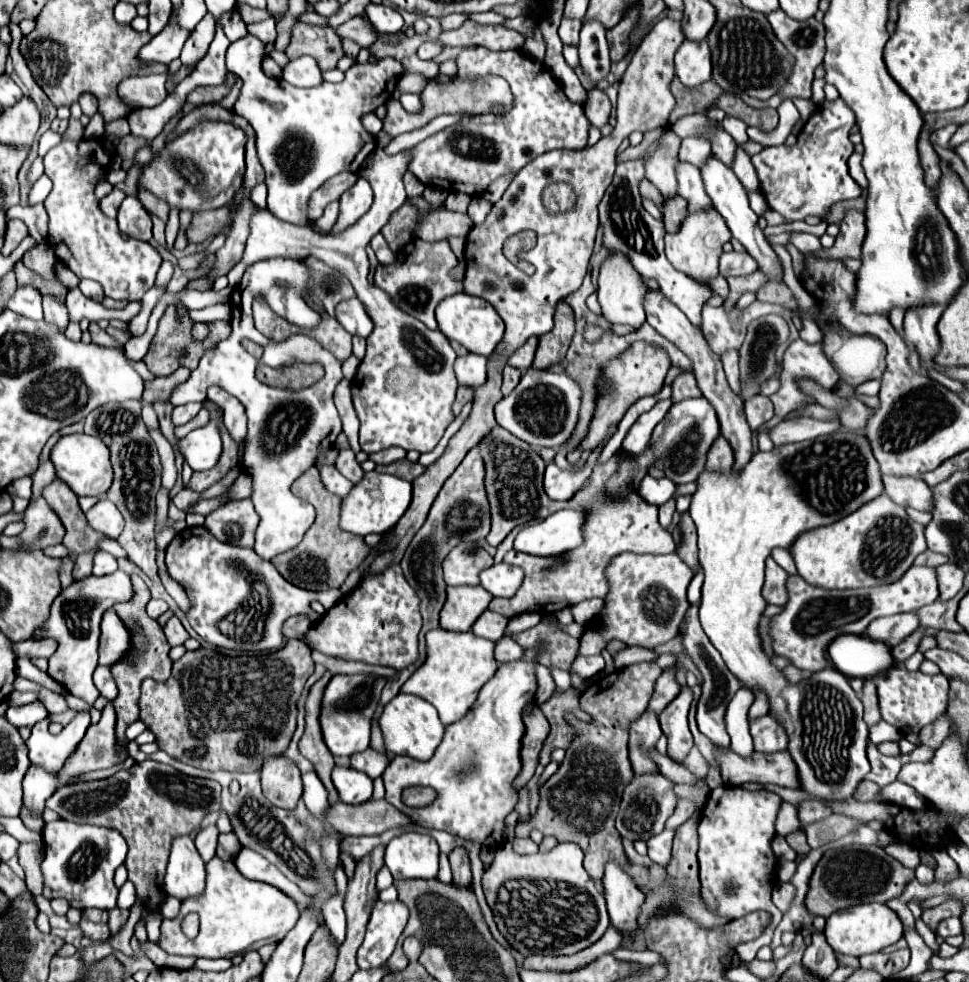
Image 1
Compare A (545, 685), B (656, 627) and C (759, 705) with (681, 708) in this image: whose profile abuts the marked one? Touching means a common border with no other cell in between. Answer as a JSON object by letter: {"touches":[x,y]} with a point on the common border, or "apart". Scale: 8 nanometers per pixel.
{"A":"apart","B":"apart","C":"apart"}

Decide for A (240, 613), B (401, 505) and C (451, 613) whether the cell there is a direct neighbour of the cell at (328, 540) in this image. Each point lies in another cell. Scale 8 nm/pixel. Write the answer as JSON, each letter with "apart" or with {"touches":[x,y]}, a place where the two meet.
{"A":{"touches":[295,584]},"B":{"touches":[343,528]},"C":"apart"}

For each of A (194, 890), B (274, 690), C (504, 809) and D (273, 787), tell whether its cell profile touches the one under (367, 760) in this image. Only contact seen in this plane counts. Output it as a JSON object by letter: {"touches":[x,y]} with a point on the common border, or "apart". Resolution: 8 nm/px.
{"A":"apart","B":"apart","C":{"touches":[386,766]},"D":"apart"}

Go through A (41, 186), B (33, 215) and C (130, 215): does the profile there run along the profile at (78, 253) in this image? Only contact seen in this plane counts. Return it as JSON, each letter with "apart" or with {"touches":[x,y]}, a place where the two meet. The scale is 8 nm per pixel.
{"A":{"touches":[51,185]},"B":{"touches":[48,220]},"C":{"touches":[127,234]}}

